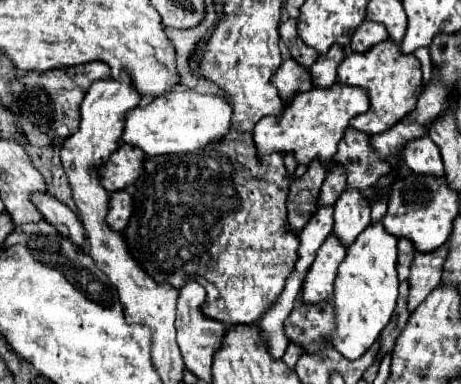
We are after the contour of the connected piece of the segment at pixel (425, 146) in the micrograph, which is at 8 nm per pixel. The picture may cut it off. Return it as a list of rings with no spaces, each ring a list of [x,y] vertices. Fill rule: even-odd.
[[[428,136],[406,144],[404,162],[408,164],[410,172],[414,172],[414,174],[424,174],[424,176],[442,176],[444,174],[440,150]]]

